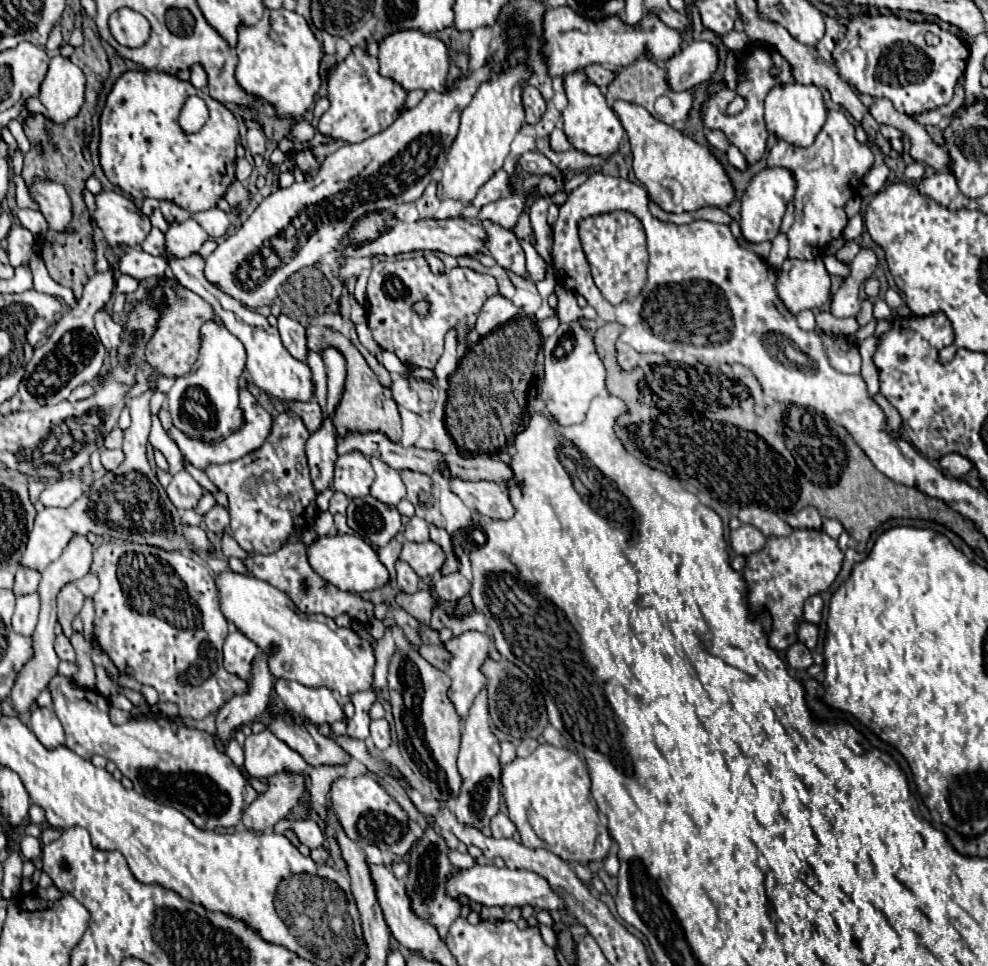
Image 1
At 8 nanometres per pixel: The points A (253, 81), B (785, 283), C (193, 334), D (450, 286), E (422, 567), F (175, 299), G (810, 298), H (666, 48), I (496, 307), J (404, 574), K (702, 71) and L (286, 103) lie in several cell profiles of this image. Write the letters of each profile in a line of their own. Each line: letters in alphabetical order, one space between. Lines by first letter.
A L
B G
C F
D
E
H
I
J
K

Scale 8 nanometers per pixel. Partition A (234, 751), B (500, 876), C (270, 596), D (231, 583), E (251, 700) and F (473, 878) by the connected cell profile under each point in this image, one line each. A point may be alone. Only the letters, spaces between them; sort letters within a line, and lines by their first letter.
A
B F
C D
E

